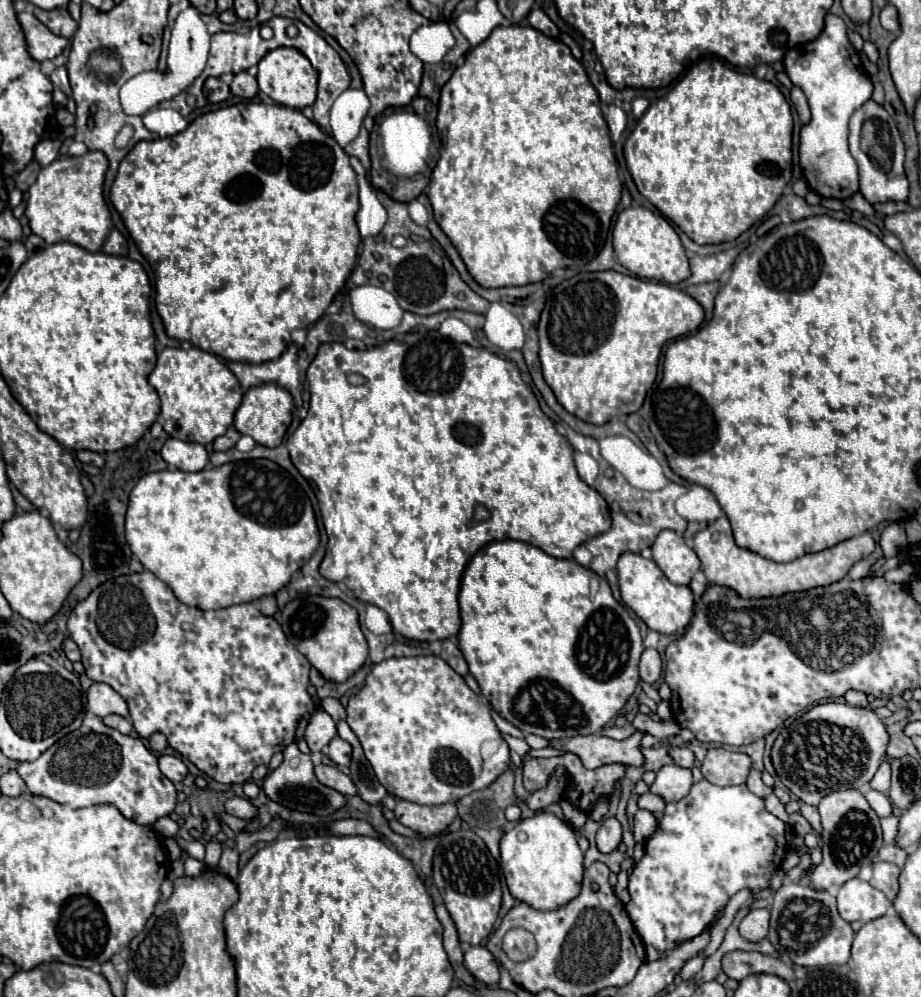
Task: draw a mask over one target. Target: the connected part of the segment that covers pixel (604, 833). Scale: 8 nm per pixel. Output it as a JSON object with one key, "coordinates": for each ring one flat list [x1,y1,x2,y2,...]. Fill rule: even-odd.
{"coordinates":[[605,818,601,822,601,828,597,830,595,842,597,842,599,852,603,852,603,854,617,850,619,842,621,842,621,824,617,822,617,818]]}

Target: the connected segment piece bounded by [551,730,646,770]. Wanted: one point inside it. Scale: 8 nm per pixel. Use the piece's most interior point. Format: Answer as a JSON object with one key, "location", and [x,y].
{"location":[594,751]}

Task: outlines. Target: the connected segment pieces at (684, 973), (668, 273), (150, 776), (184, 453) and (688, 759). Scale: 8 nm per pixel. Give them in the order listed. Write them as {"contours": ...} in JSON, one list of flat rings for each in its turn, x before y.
{"contours":[[[699,955,688,960,680,971,681,978,684,980,692,978,702,969,704,961,705,958]],[[631,206,619,212,613,226,613,248,619,264,639,278,677,284,691,274,685,248,681,246,681,240,673,226,661,214,651,212,643,206]],[[89,714,73,734,55,742,37,760,21,762,17,772,35,796,47,796,73,808,115,804,125,818,137,824,151,826,155,820,171,814,177,804,173,782,161,774,157,756,145,748,141,738,125,736]],[[169,438,163,444,161,456,171,468,185,470,185,472,203,470,209,462,209,454,201,444,185,442,185,440,177,440,177,438]],[[673,748,671,750,671,756,673,756,673,762,679,764,679,766,693,766,695,764,695,754,689,750,689,748]]]}

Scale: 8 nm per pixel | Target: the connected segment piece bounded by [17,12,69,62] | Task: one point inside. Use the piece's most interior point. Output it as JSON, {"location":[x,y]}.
{"location":[41,42]}

